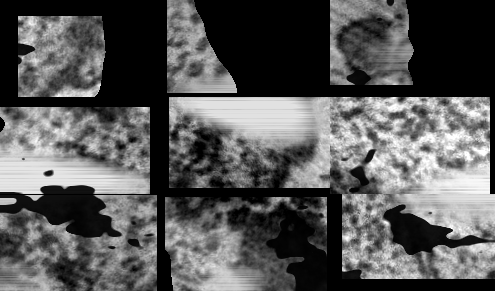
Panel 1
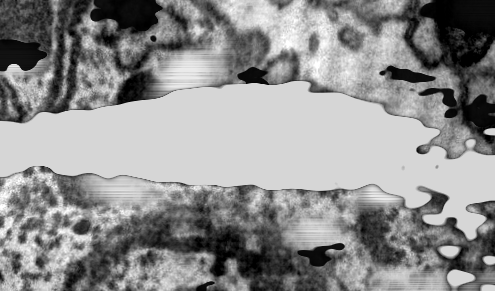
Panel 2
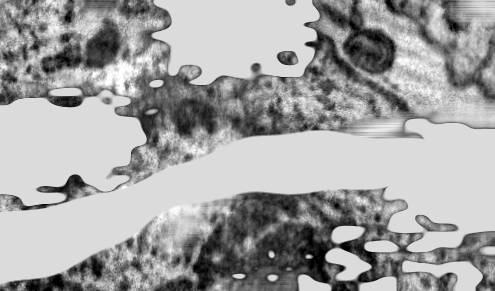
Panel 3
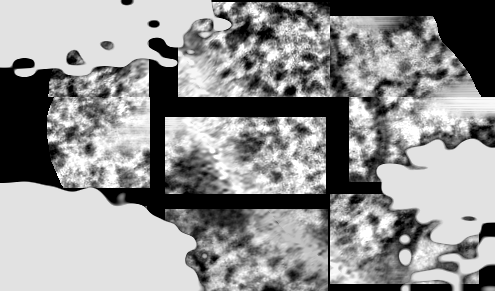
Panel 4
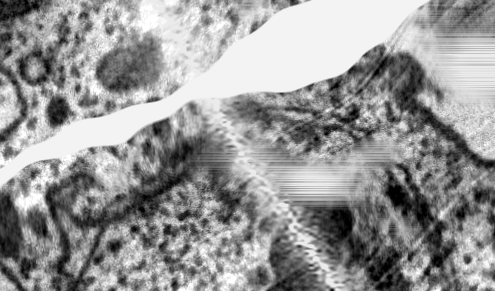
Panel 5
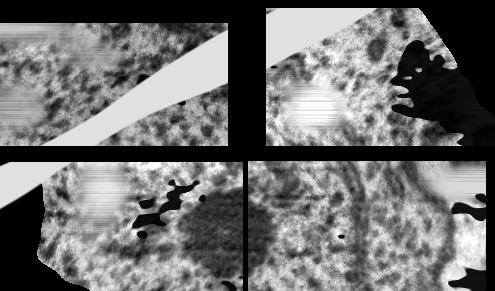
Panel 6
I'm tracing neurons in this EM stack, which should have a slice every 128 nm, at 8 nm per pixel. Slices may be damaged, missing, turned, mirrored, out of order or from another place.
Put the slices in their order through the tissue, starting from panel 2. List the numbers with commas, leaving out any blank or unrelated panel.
2, 3, 5, 1, 6, 4

